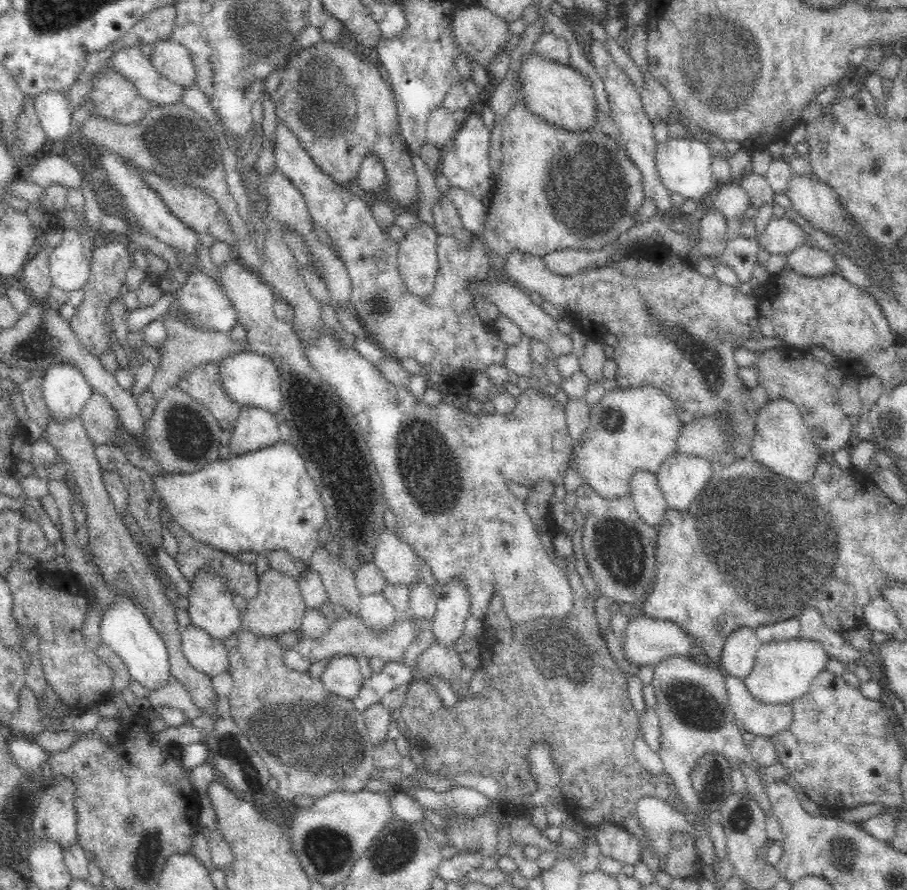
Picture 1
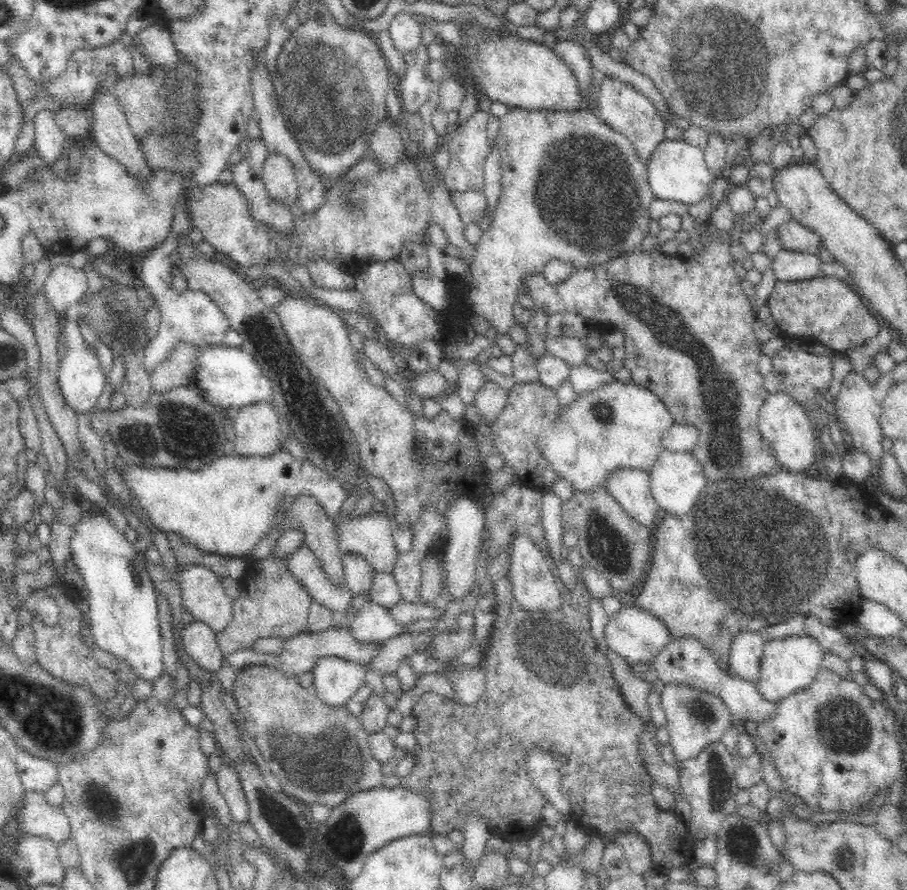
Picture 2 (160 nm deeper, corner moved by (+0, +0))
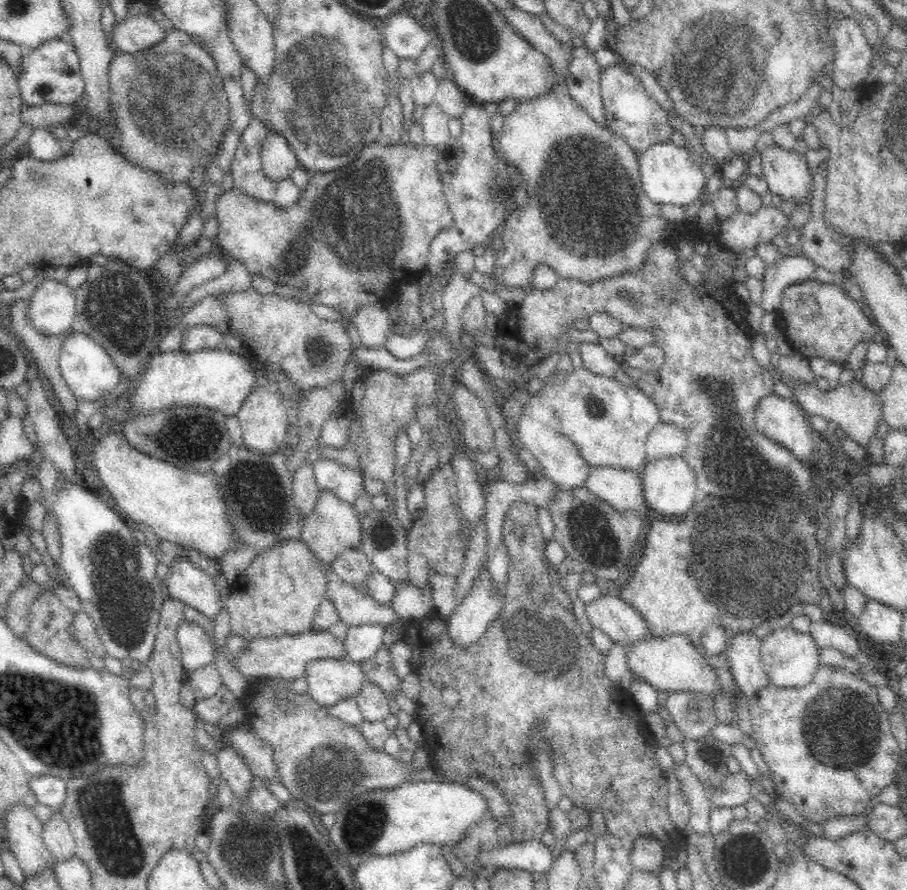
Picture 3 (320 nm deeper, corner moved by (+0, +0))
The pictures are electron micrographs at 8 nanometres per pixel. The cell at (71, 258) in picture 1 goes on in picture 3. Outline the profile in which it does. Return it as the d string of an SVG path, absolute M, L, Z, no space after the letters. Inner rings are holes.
M46 280L30 296L27 318L34 332L46 338L63 339L72 333L75 291L64 280Z

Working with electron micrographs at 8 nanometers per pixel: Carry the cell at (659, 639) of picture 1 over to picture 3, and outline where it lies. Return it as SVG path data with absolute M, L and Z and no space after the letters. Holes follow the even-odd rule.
M601 593L592 602L584 604L584 608L585 614L590 623L592 623L592 626L608 635L614 643L632 644L632 642L638 642L640 638L653 636L650 633L650 629L648 629L648 625L646 625L646 621L644 621L644 617L634 607L626 604L619 596Z

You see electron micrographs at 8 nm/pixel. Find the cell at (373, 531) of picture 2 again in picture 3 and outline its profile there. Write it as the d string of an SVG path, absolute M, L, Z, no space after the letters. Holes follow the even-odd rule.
M319 488L314 508L308 514L301 541L318 556L324 564L331 564L346 548L358 547L360 542L360 523L358 523L358 514L354 506L340 500L331 490L321 490Z

